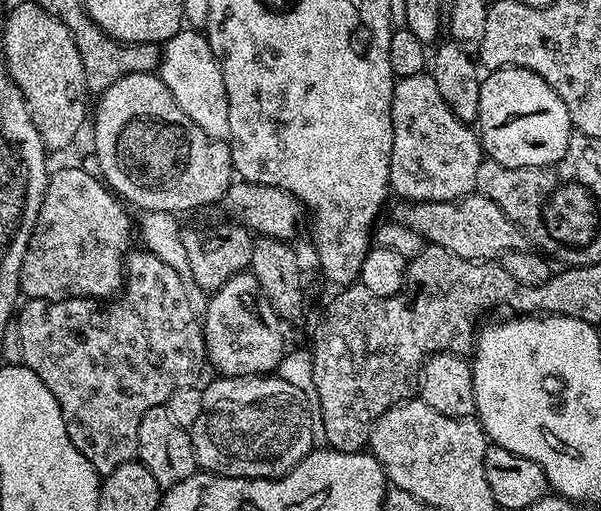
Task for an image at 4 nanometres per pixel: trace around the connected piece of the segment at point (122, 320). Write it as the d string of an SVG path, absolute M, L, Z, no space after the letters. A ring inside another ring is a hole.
M129 252L126 258L126 280L122 286L122 292L115 299L109 300L107 303L101 303L95 297L71 297L65 301L34 301L28 299L23 302L23 305L25 304L24 310L22 310L22 305L18 313L20 338L22 339L22 351L24 352L23 364L29 365L31 369L35 369L41 375L47 374L46 371L51 365L60 365L63 361L66 368L72 369L72 398L69 399L68 405L66 401L63 406L66 431L72 436L72 442L76 444L78 451L82 451L82 455L86 455L89 459L95 459L94 464L97 470L104 475L111 473L117 465L131 461L137 456L136 436L138 435L138 427L142 423L142 415L146 415L146 411L150 411L159 405L167 406L170 395L174 395L176 389L181 389L184 385L192 385L195 382L195 377L200 373L200 364L205 364L206 361L202 325L198 320L197 310L196 313L192 310L192 301L188 298L188 289L184 286L183 279L180 278L183 277L181 270L170 267L154 253L139 252ZM100 425L108 432L108 449L112 452L112 457L96 458L104 449L103 443L100 442Z

